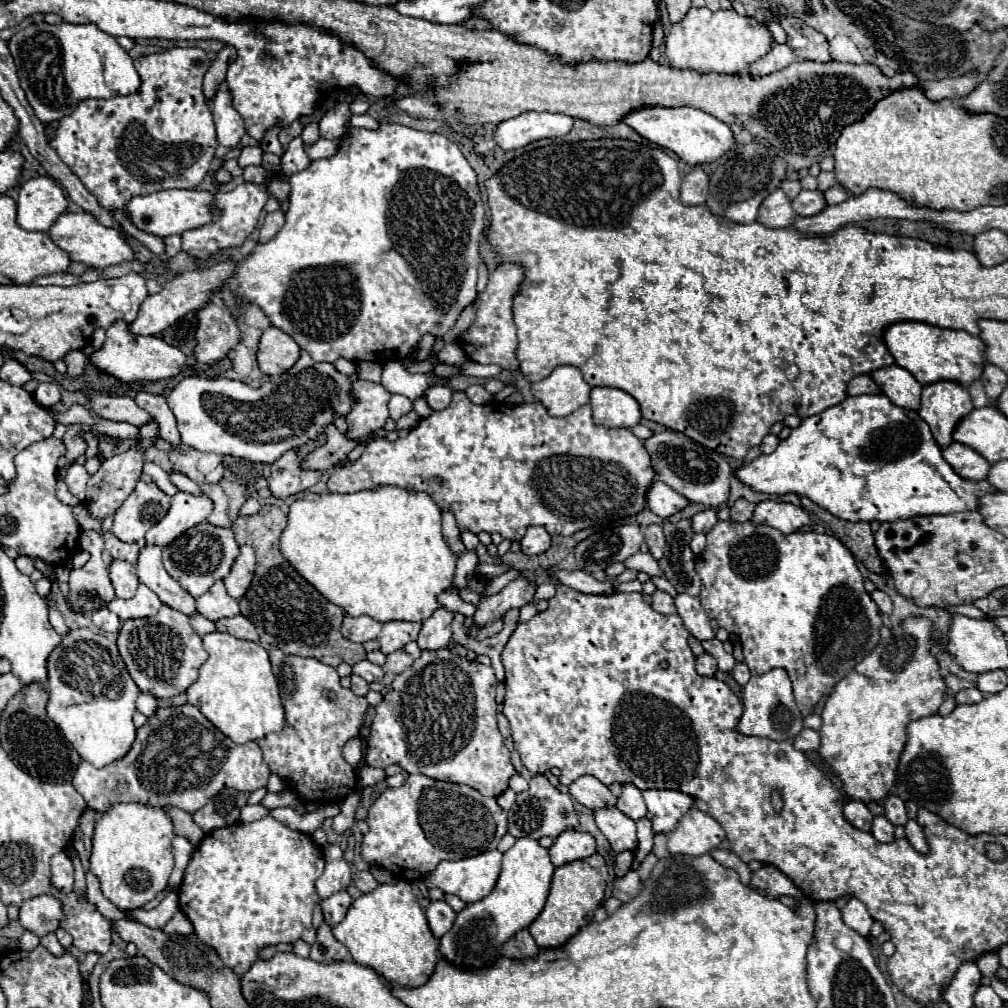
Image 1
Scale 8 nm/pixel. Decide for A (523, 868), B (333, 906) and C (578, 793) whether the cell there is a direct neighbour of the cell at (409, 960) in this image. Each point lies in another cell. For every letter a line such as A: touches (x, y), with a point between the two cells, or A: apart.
A: touches (438, 948)
B: touches (346, 913)
C: apart

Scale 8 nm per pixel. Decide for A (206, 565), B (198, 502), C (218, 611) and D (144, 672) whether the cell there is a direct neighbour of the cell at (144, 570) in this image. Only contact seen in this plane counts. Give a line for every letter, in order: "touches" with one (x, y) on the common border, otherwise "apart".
A: touches (174, 578)
B: touches (152, 544)
C: touches (195, 606)
D: touches (176, 609)

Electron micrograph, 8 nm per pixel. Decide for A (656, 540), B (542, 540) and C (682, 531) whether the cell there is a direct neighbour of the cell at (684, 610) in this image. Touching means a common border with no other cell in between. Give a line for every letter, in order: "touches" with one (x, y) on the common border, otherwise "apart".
A: apart
B: apart
C: touches (688, 594)

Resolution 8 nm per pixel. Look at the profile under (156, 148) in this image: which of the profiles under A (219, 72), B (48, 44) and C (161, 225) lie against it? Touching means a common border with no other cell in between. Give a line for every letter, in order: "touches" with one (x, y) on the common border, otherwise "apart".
A: touches (203, 82)
B: touches (109, 97)
C: touches (156, 191)

